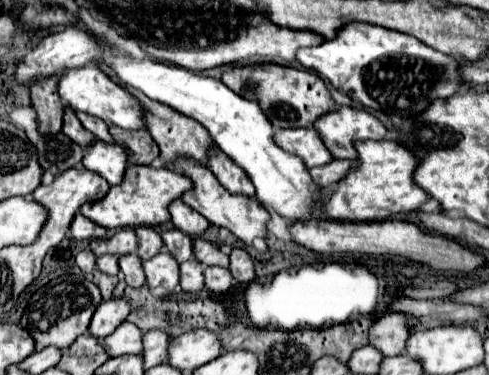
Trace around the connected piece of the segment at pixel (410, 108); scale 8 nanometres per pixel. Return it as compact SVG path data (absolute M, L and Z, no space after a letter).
M362 22L346 24L338 32L338 38L326 40L316 48L298 50L298 60L308 70L330 80L334 88L344 90L346 96L360 102L364 108L382 110L384 114L400 118L422 114L430 102L448 98L462 86L458 58L454 60L452 56L436 52L414 36Z

